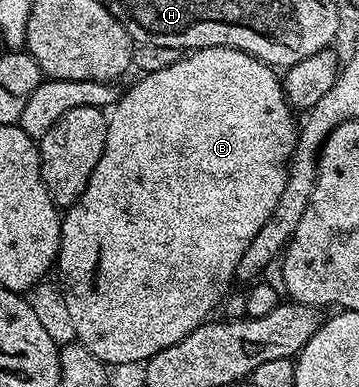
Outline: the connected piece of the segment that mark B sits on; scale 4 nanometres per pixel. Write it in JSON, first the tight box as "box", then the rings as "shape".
{"box":[55,46,299,368],"shape":[[[226,46],[194,50],[171,64],[171,68],[162,68],[159,72],[151,72],[138,79],[126,94],[124,91],[118,97],[108,111],[103,156],[99,156],[99,164],[95,164],[95,172],[91,172],[91,180],[87,180],[83,196],[79,196],[76,204],[64,211],[61,219],[61,247],[57,250],[55,263],[56,273],[61,273],[59,285],[67,300],[67,312],[71,312],[71,324],[75,324],[76,341],[86,346],[98,360],[113,368],[129,366],[132,362],[148,362],[151,356],[163,352],[163,348],[179,344],[183,336],[199,328],[212,315],[209,313],[222,305],[230,289],[229,281],[234,281],[239,256],[243,256],[251,236],[255,236],[255,232],[267,224],[267,216],[271,216],[283,192],[299,129],[295,111],[285,100],[285,88],[278,71],[242,50]]]}

